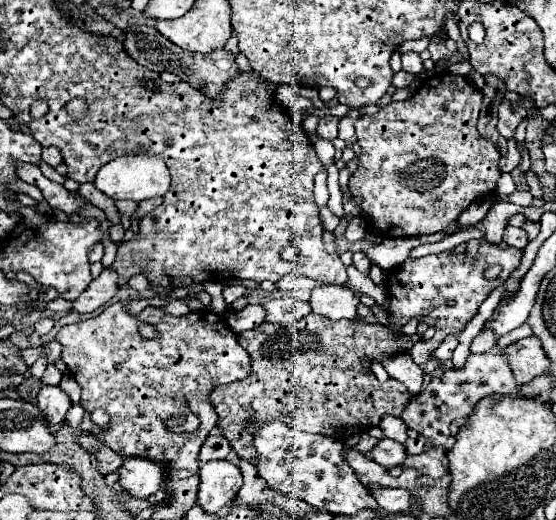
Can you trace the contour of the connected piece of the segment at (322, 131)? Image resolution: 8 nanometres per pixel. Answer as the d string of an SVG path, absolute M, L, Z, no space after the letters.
M325 115L319 119L317 125L317 135L323 139L335 139L337 137L337 127L339 127L341 117L333 117L333 115Z

